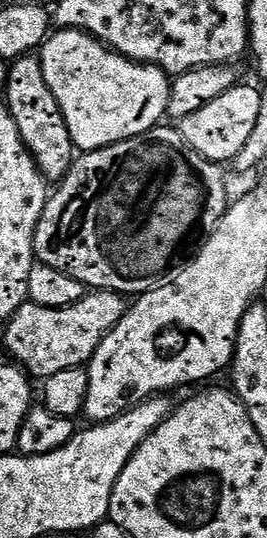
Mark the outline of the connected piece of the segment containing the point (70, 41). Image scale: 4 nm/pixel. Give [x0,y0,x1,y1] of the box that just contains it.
[37,29,171,152]

